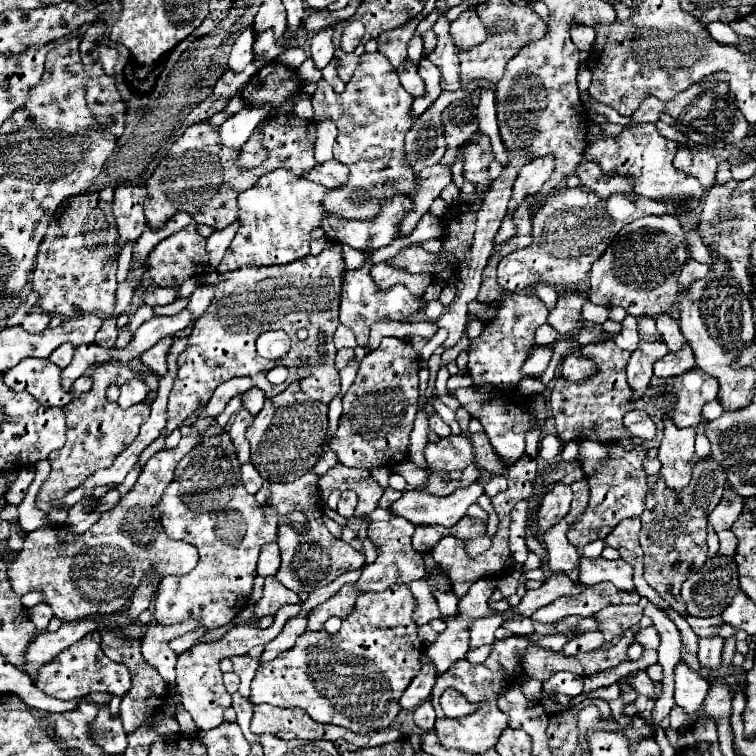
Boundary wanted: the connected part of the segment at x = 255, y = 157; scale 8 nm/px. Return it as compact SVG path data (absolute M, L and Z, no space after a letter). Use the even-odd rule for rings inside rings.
M255 128L253 134L249 136L247 144L241 146L239 166L245 168L245 170L257 168L265 162L267 156L269 156L269 152L265 152L265 148L263 148L263 132L261 132L261 128Z

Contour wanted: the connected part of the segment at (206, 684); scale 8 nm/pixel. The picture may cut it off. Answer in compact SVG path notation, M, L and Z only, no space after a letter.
M285 604L277 612L273 624L269 628L265 628L265 630L255 628L255 626L233 626L221 640L195 644L187 652L177 656L177 692L181 696L183 708L193 716L193 720L195 720L199 730L217 728L223 722L225 710L231 706L231 694L225 690L223 680L221 680L223 674L219 670L219 660L227 658L227 656L247 654L251 648L271 642L281 632L285 622L295 618L295 616L299 616L299 612L301 612L301 604Z

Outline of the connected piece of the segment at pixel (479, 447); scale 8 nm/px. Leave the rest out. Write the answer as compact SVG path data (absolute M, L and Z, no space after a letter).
M475 434L471 436L471 444L475 450L475 466L479 470L491 472L495 476L507 472L507 464L493 452L493 446L485 434Z

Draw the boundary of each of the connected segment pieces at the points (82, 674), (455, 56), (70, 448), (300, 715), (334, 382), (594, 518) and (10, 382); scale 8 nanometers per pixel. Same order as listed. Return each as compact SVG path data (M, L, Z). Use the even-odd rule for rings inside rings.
M93 632L93 636L85 636L77 644L65 648L49 664L43 664L37 672L35 686L43 690L47 696L53 696L59 700L75 700L79 696L85 696L87 692L99 692L99 690L103 692L103 686L107 692L123 696L131 688L131 678L125 664L117 664L103 654L101 634Z
M444 15L439 16L439 20L433 26L433 32L437 34L439 42L433 52L427 54L427 60L431 60L435 66L441 70L441 86L449 90L459 88L459 50L455 48L451 36L449 36L449 20Z
M103 362L91 372L91 380L93 380L91 390L87 394L81 394L77 402L71 402L65 408L65 414L67 414L67 442L61 450L55 450L55 452L49 454L47 460L51 462L51 476L41 486L41 490L37 494L37 502L61 500L71 490L81 486L85 482L85 478L93 476L101 468L109 468L113 464L115 456L139 436L139 428L151 412L149 404L143 400L143 402L131 406L129 410L123 410L123 408L119 408L117 402L107 400L107 388L111 384L123 386L123 382L127 382L131 378L141 378L143 382L149 384L151 390L157 390L157 384L159 384L157 376L153 376L151 372L137 372L137 370L129 368L127 364Z
M257 704L255 706L255 714L253 714L253 720L251 720L251 732L261 736L261 734L277 734L277 738L285 738L285 740L293 740L293 738L301 738L301 740L347 740L359 748L369 748L369 746L379 746L379 744L385 744L385 742L393 742L393 740L399 740L403 734L399 730L381 730L381 732L371 732L367 736L361 736L361 734L355 734L347 728L339 728L339 726L333 726L333 724L319 724L315 720L311 720L301 708L275 708L271 704Z
M331 244L319 256L309 254L301 260L295 260L293 264L247 265L225 276L219 276L213 268L209 268L205 274L201 274L199 284L213 284L217 292L205 316L201 316L201 320L197 320L197 324L193 326L189 344L185 352L179 356L179 374L169 394L167 424L161 430L161 436L169 436L175 428L179 428L185 418L189 418L197 408L209 402L219 384L235 376L253 378L255 386L259 386L265 392L265 396L271 398L297 381L299 366L307 364L309 376L299 380L301 390L307 392L309 398L329 404L341 386L339 372L335 368L337 348L333 344L333 334L339 324L339 298L345 270L347 268L341 244ZM301 328L309 332L309 338L305 342L297 340L297 330ZM265 330L285 330L289 334L291 350L285 358L272 361L262 358L255 352L255 340ZM319 332L325 336L327 346L325 364L317 362ZM275 366L289 367L289 379L281 386L275 386L263 378Z
M581 440L579 456L585 478L589 482L591 498L581 520L569 530L569 542L577 544L577 548L583 548L593 540L605 540L623 518L643 514L647 494L647 474L643 469L643 460L647 456L647 449L640 445L633 450L625 450L619 442Z
M25 358L1 378L11 390L29 392L45 406L65 406L71 400L61 386L61 368L43 358Z

